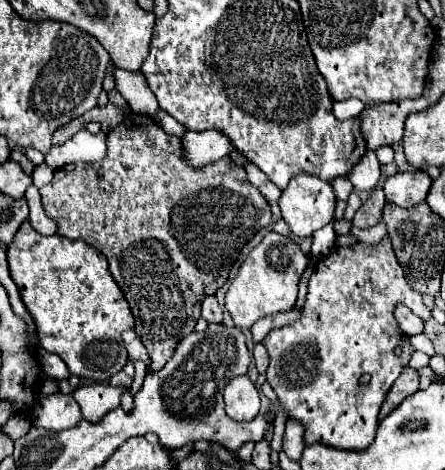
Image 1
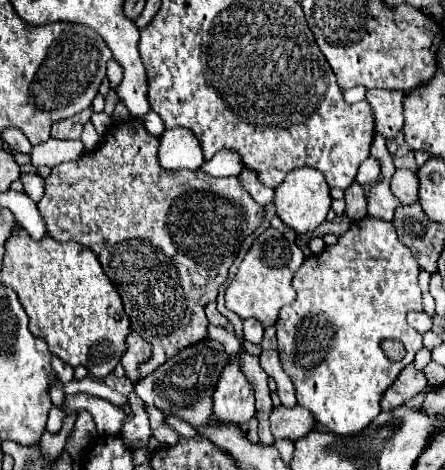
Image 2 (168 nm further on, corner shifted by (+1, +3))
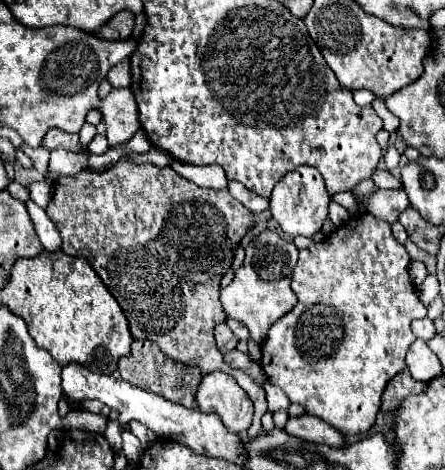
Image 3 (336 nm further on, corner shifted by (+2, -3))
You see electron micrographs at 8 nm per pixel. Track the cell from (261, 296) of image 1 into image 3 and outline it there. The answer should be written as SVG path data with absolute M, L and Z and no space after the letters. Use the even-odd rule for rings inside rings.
M265 230L257 238L253 238L251 244L245 248L243 266L235 272L233 282L221 290L221 304L227 316L243 322L249 328L251 338L259 346L265 342L269 328L297 304L297 298L289 288L295 262L297 262L295 244L283 240L279 234L271 230Z

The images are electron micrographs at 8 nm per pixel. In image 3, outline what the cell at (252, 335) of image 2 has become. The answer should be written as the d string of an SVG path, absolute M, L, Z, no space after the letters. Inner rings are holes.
M227 318L227 320L225 320L225 324L231 328L231 332L233 332L233 334L235 334L239 340L243 340L243 342L249 342L251 334L249 334L247 326L243 326L241 322L237 322L237 320L233 320L233 318Z

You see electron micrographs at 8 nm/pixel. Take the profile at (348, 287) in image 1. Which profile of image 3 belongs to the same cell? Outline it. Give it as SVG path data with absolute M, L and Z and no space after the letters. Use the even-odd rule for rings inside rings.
M369 212L351 218L347 224L343 224L341 228L337 228L331 236L327 236L323 242L319 242L319 244L315 244L311 248L299 250L299 260L297 260L297 266L293 268L293 278L291 278L291 290L297 294L299 302L297 302L297 306L291 312L287 312L283 318L279 318L269 328L267 340L261 346L261 352L263 352L261 366L263 366L269 382L277 384L287 394L287 398L291 402L301 404L307 414L319 416L321 420L325 420L327 424L331 424L335 430L339 430L345 436L365 434L375 424L375 416L377 416L379 406L381 406L381 394L383 394L387 382L405 368L405 354L407 354L409 346L415 340L415 334L411 332L409 324L415 318L425 318L427 316L427 308L421 304L421 300L417 296L417 288L413 286L413 282L409 278L409 264L411 264L409 252L405 250L403 244L399 244L391 236L391 226L387 222L381 222L381 220L373 218Z

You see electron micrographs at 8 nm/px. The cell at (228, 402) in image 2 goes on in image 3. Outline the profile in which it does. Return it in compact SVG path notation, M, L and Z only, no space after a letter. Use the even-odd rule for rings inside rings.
M225 372L205 374L197 388L197 404L201 412L215 412L225 426L235 434L245 432L251 426L253 402L247 392Z

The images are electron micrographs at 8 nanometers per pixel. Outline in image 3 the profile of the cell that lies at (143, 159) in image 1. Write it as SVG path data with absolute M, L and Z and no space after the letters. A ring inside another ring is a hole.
M127 158L103 172L81 170L75 176L59 176L53 190L45 212L61 234L61 250L67 256L89 258L89 264L125 312L131 336L155 342L167 358L195 366L203 374L221 370L235 376L237 370L225 364L215 344L213 328L227 318L219 302L219 280L229 270L239 242L251 230L253 212L227 190L201 188L177 172L159 172L151 164L133 164Z

